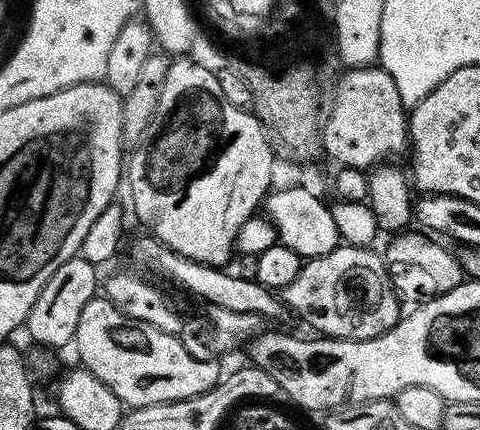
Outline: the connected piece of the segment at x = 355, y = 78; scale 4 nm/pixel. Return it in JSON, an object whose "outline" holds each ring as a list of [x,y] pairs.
{"outline":[[[380,65],[349,68],[337,82],[333,111],[321,127],[321,149],[337,161],[338,167],[361,171],[382,163],[408,149],[408,119],[402,97],[390,74]]]}

